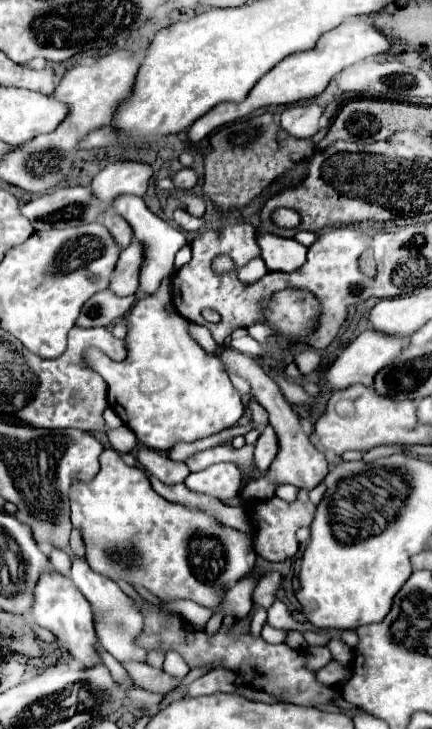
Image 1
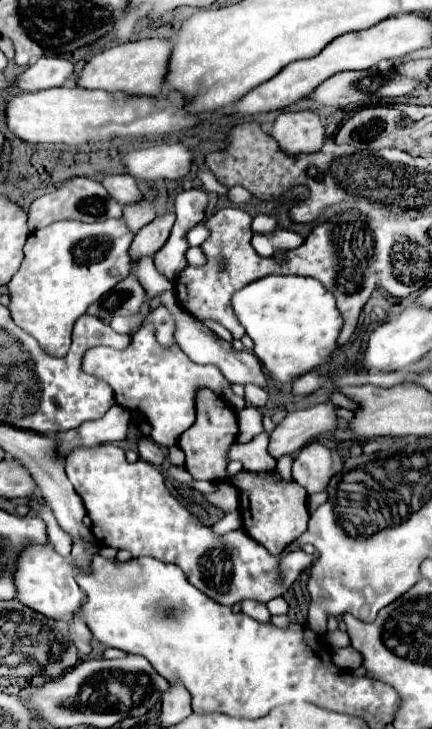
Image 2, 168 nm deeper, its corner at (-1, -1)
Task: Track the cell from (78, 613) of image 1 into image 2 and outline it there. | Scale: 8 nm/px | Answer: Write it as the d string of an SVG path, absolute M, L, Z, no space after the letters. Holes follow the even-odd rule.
M49 541L43 545L29 543L29 547L21 551L21 559L17 559L17 575L13 575L13 583L17 583L17 595L15 595L17 601L51 619L71 621L71 617L79 613L79 607L85 601L85 595L81 593L75 581L75 573L69 559L55 553Z

